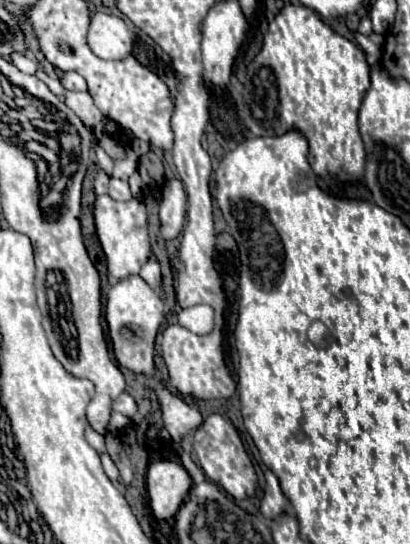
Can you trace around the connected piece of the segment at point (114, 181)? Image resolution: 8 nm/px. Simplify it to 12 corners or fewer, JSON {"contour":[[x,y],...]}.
{"contour":[[111,178],[109,196],[115,200],[131,200],[125,180]]}

